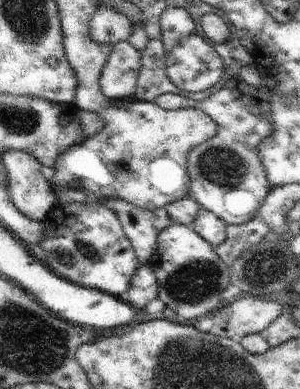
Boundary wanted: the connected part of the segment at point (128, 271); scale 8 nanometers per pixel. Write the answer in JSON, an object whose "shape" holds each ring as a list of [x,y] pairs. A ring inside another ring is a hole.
{"shape":[[[78,202],[58,203],[43,223],[45,240],[40,245],[42,263],[74,284],[121,296],[140,268],[131,241],[126,237],[118,216],[106,205]]]}

